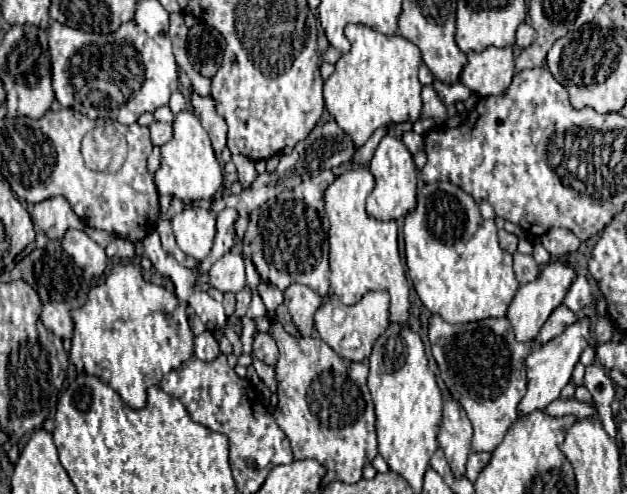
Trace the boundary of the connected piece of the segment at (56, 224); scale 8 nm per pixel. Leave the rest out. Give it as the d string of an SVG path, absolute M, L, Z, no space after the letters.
M53 197L33 205L31 219L53 241L59 241L69 229L85 229L65 197Z

